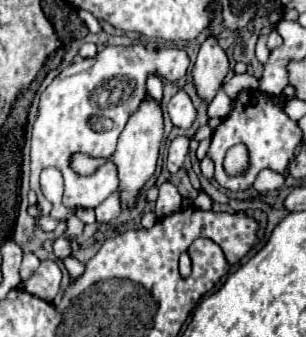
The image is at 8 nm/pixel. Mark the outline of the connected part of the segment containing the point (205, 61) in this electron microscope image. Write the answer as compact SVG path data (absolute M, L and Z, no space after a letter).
M209 37L201 45L201 49L197 53L197 61L191 71L195 91L205 103L211 103L213 97L219 93L229 69L231 67L229 67L229 59L227 59L225 51L217 45L217 41L213 37Z

